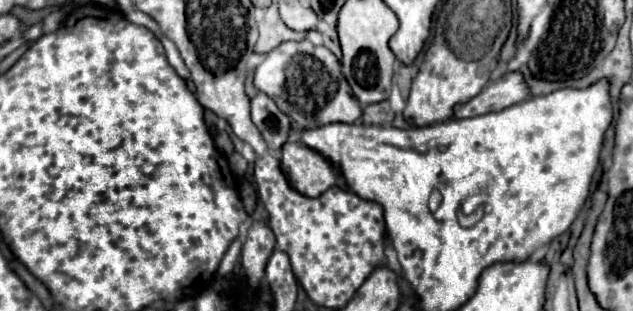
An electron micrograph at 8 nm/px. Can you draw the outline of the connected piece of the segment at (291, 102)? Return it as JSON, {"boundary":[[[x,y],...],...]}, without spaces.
{"boundary":[[[288,40],[264,54],[262,64],[254,70],[254,86],[270,96],[292,124],[302,130],[332,122],[352,124],[362,118],[362,108],[352,90],[348,90],[348,82],[344,82],[340,62],[326,46],[314,46],[310,40]]]}

